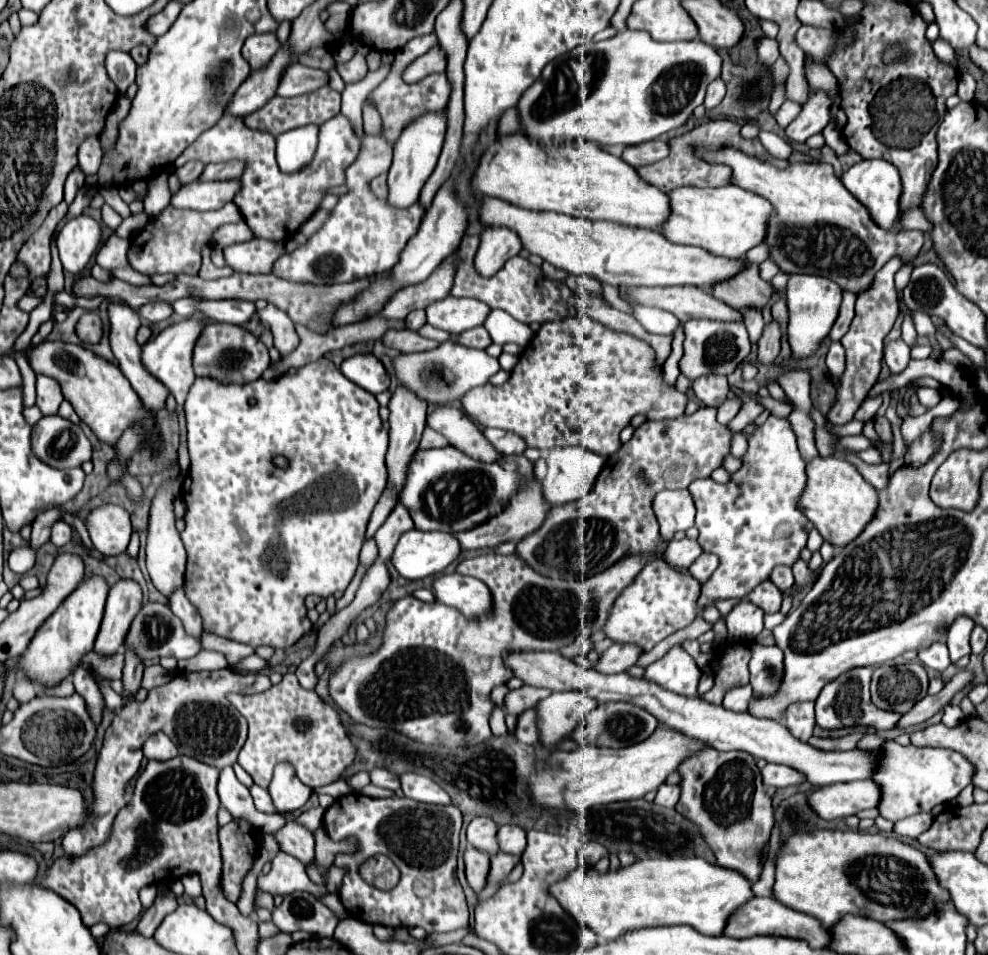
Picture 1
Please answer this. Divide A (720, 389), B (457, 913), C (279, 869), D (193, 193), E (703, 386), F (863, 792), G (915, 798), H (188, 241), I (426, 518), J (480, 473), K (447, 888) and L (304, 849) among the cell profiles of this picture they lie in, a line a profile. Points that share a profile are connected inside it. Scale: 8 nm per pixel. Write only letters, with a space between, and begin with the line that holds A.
A E
B K
C
D
F
G
H
I J
L

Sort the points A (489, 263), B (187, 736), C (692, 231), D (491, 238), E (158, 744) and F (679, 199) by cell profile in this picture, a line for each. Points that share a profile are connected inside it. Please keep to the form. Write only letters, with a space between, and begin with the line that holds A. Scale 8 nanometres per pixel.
A D
B
C F
E

